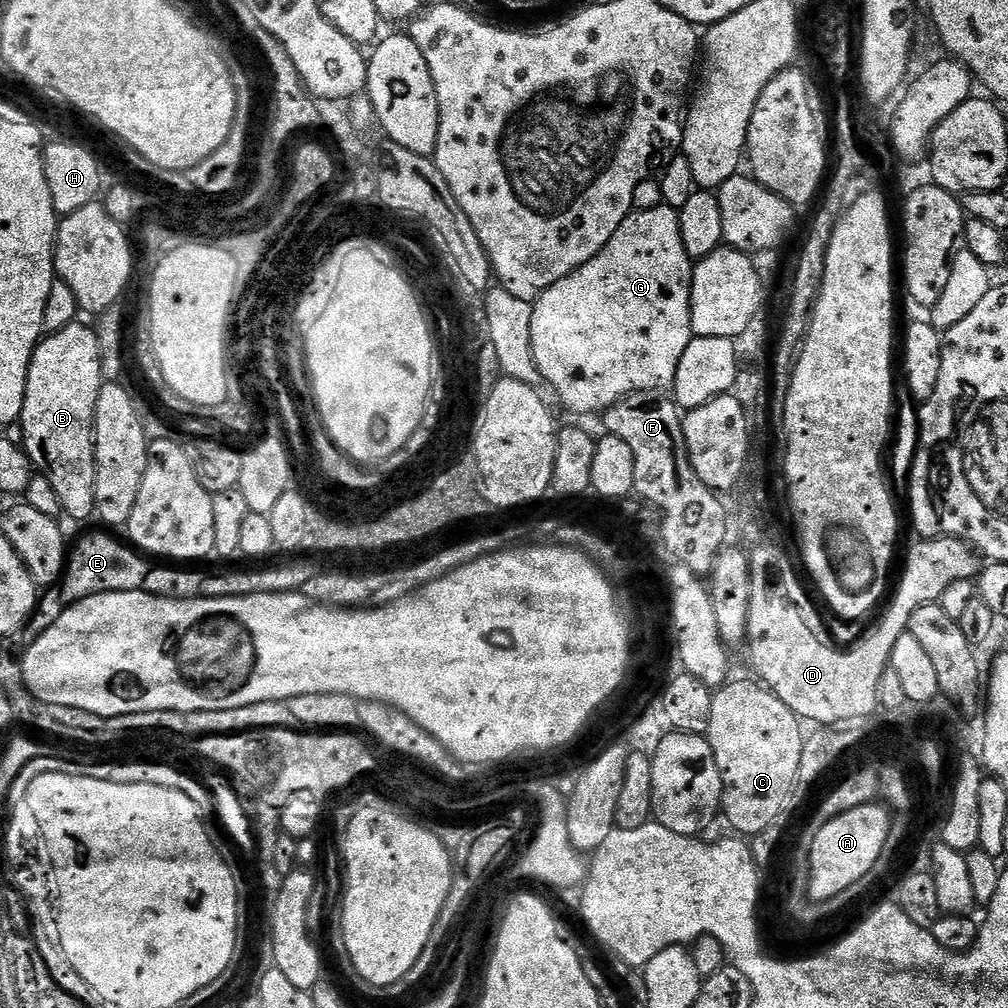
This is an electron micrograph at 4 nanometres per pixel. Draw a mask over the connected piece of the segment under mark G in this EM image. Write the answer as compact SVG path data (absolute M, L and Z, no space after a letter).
M661 206L654 210L629 212L627 218L614 230L614 238L602 246L602 250L590 262L586 262L578 270L574 270L562 282L554 282L550 290L546 290L532 305L533 322L530 327L533 360L545 385L556 391L556 396L572 412L603 413L612 404L617 404L625 396L635 392L654 392L671 389L674 378L678 374L678 362L682 354L686 354L686 346L694 339L692 331L692 270L694 262L686 254L686 246L682 246L682 230L680 214L675 208Z

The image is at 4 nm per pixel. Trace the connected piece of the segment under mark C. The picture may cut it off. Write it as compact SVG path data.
M735 680L715 689L706 738L710 742L710 750L714 750L714 762L718 762L724 787L723 819L728 819L729 826L736 831L733 833L751 838L766 830L766 826L770 826L770 822L774 822L778 814L784 811L784 803L791 796L792 787L797 784L806 732L800 729L800 717L794 715L790 706L786 706L786 702L779 700L763 683Z

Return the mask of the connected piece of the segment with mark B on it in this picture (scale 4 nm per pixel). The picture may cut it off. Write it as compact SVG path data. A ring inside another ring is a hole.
M77 322L66 326L62 330L45 335L40 343L36 345L32 361L30 362L30 370L28 371L28 381L26 382L26 398L24 399L24 409L19 418L19 425L24 432L23 449L27 452L29 458L32 459L33 465L47 478L50 486L54 486L54 494L58 494L58 502L60 503L60 511L66 517L72 520L88 520L96 516L96 442L90 438L90 429L93 427L96 419L96 407L98 406L98 394L100 393L100 385L105 383L102 374L102 366L100 365L100 347L98 346L98 338L95 331L91 327L88 328L83 322Z

